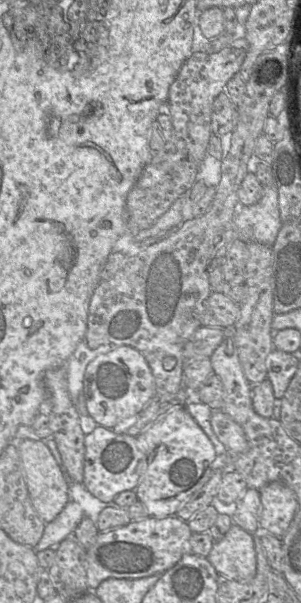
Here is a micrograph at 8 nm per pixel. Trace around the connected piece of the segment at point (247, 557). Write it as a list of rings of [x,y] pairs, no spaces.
[[[233,524],[220,541],[214,542],[206,558],[219,575],[239,582],[251,581],[257,568],[253,534]]]

